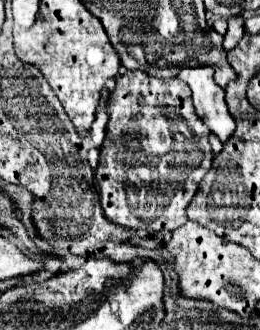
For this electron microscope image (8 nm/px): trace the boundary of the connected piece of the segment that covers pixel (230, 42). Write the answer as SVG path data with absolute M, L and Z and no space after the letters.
M237 16L237 18L229 18L229 28L227 28L227 34L223 38L223 46L225 50L233 50L237 46L237 42L243 38L243 18Z

